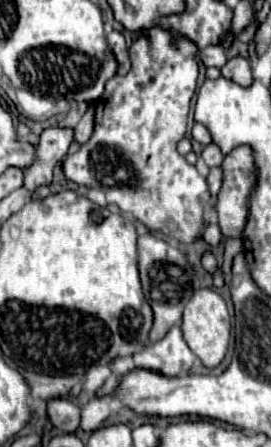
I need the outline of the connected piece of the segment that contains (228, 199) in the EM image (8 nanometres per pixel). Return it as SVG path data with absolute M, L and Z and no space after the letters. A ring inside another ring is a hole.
M237 146L229 154L225 154L221 162L223 170L223 182L221 190L217 194L217 214L219 214L219 226L225 238L241 238L241 232L247 224L249 216L249 196L255 186L255 158L253 158L253 148L251 146Z

